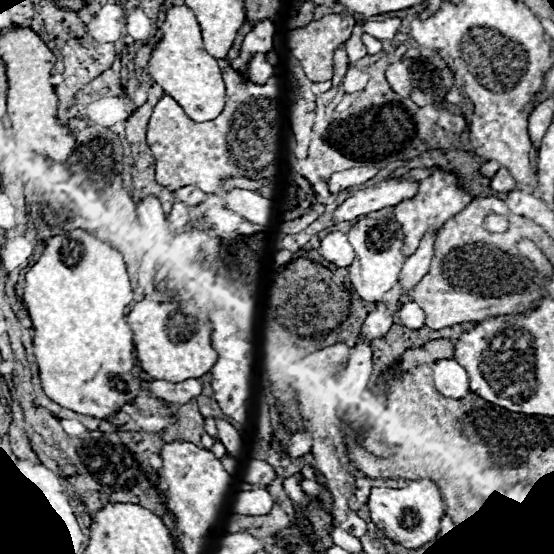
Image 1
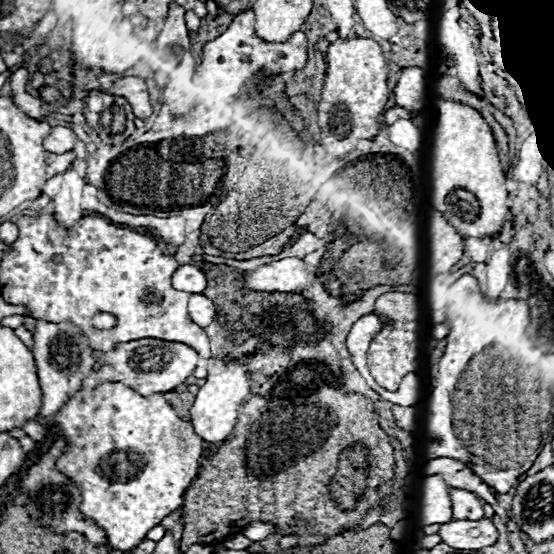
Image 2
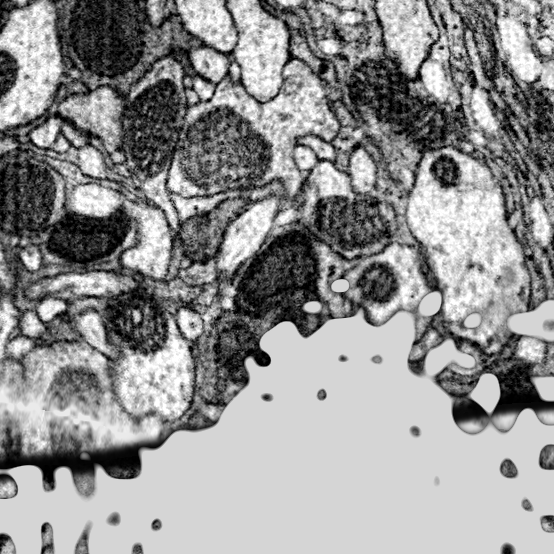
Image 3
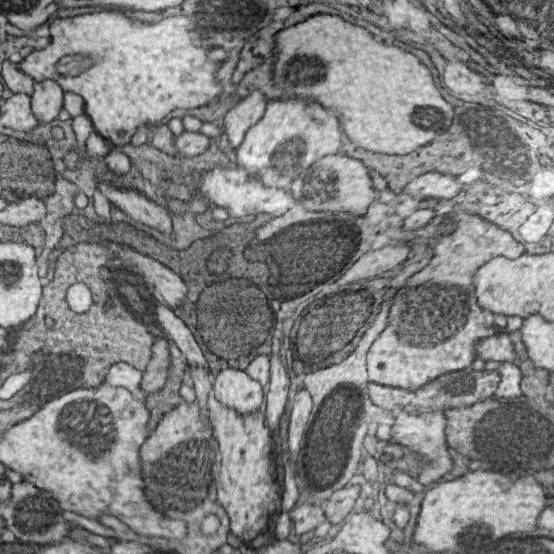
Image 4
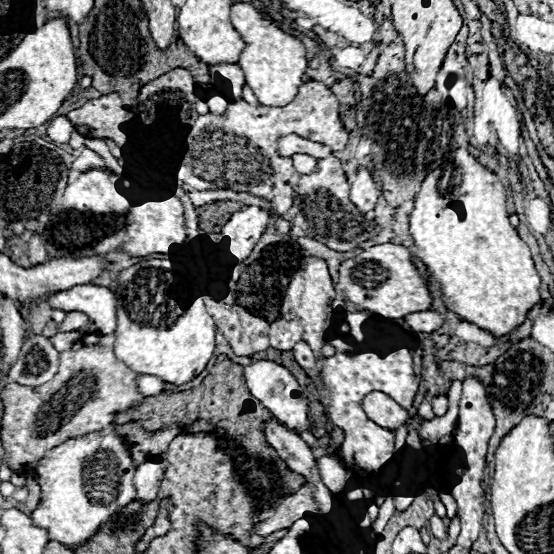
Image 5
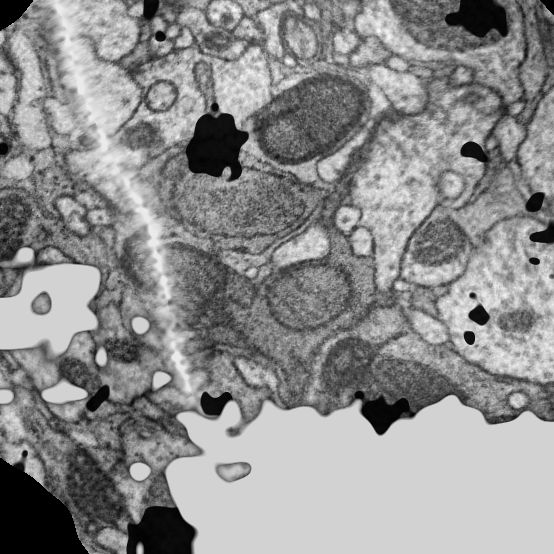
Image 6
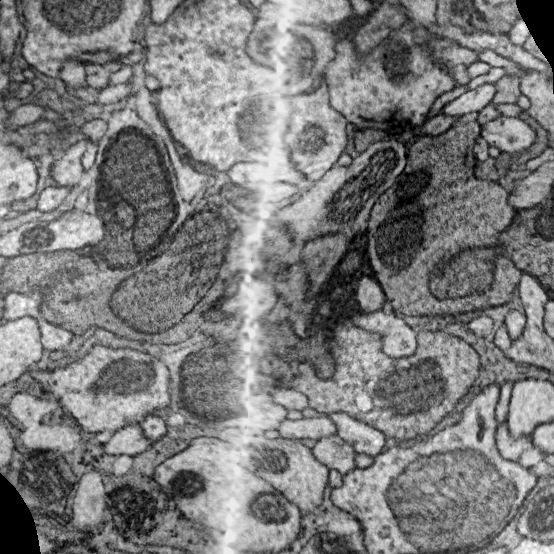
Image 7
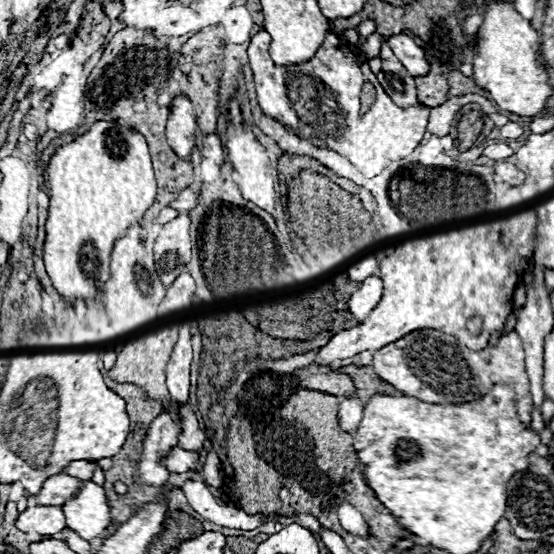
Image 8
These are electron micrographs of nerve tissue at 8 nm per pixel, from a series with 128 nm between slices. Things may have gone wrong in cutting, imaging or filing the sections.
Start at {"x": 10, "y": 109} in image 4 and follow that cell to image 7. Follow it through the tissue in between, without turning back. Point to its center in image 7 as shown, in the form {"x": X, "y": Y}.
{"x": 529, "y": 403}

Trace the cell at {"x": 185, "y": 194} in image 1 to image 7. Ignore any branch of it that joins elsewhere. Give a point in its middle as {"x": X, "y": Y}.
{"x": 154, "y": 429}

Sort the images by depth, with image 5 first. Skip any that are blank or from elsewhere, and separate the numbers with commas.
5, 3, 1, 4, 8, 6, 2, 7

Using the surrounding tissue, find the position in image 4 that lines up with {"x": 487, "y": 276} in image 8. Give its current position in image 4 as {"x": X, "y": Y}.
{"x": 251, "y": 520}

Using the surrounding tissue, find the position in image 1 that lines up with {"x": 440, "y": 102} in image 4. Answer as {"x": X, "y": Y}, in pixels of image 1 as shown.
{"x": 46, "y": 247}

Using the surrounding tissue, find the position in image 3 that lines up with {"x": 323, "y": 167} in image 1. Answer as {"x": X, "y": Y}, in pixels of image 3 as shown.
{"x": 157, "y": 234}

